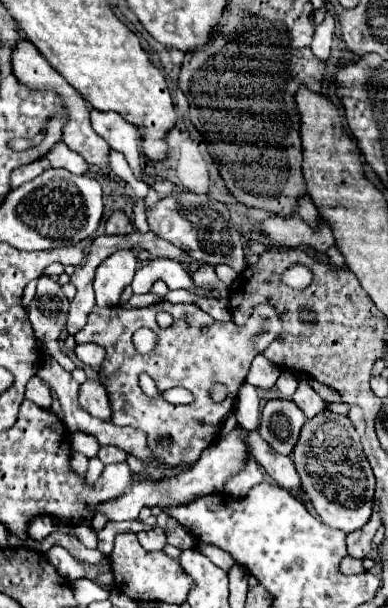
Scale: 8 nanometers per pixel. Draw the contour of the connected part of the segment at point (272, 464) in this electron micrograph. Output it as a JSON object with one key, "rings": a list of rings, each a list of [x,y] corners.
{"rings":[[[254,431],[254,435],[248,433],[248,435],[242,435],[242,437],[244,437],[246,445],[248,445],[250,455],[256,459],[256,463],[260,463],[266,469],[266,473],[276,481],[276,485],[288,489],[294,497],[298,497],[302,501],[304,497],[302,497],[302,491],[300,491],[298,473],[294,469],[292,459],[272,451],[268,447],[268,443],[258,435],[258,431]]]}

